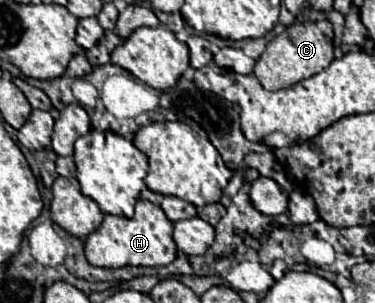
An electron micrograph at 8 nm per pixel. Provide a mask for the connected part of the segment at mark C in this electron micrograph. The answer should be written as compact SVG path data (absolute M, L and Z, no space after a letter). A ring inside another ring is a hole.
M328 20L317 22L294 23L282 35L274 37L260 59L256 61L254 75L268 91L278 91L284 87L292 87L302 79L308 79L320 73L334 59L333 26Z

